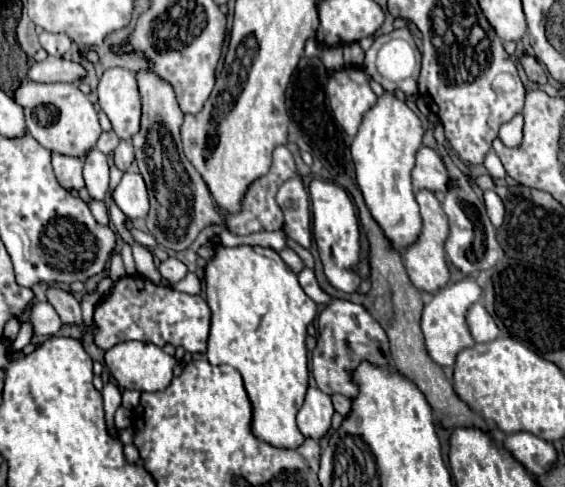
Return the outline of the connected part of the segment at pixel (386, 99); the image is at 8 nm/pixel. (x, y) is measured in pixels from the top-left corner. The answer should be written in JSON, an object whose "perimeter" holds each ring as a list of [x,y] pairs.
{"perimeter":[[[385,92],[377,98],[375,106],[365,112],[361,128],[350,146],[357,184],[363,192],[365,204],[397,250],[415,242],[421,230],[419,206],[411,186],[411,168],[415,166],[415,152],[421,146],[421,138],[423,124],[417,114],[393,92]]]}

